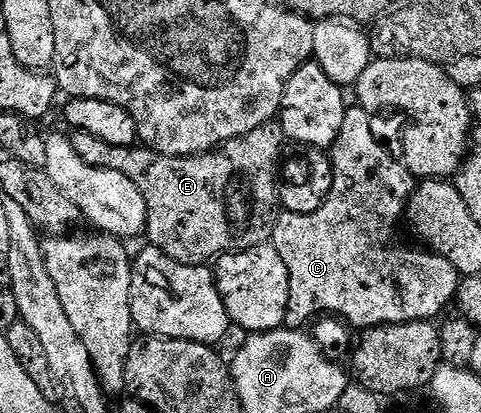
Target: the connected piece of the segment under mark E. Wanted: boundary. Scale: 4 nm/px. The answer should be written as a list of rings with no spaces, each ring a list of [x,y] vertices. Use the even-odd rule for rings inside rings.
[[[272,120],[253,128],[240,138],[234,138],[216,146],[207,154],[194,154],[188,158],[175,158],[172,154],[160,154],[154,148],[115,147],[109,143],[92,141],[91,150],[99,154],[98,161],[109,170],[119,170],[145,196],[147,205],[146,237],[150,245],[157,247],[165,256],[186,266],[201,266],[224,254],[238,254],[241,250],[251,250],[262,246],[272,237],[273,223],[277,217],[277,163],[279,145],[285,142],[283,127]]]

